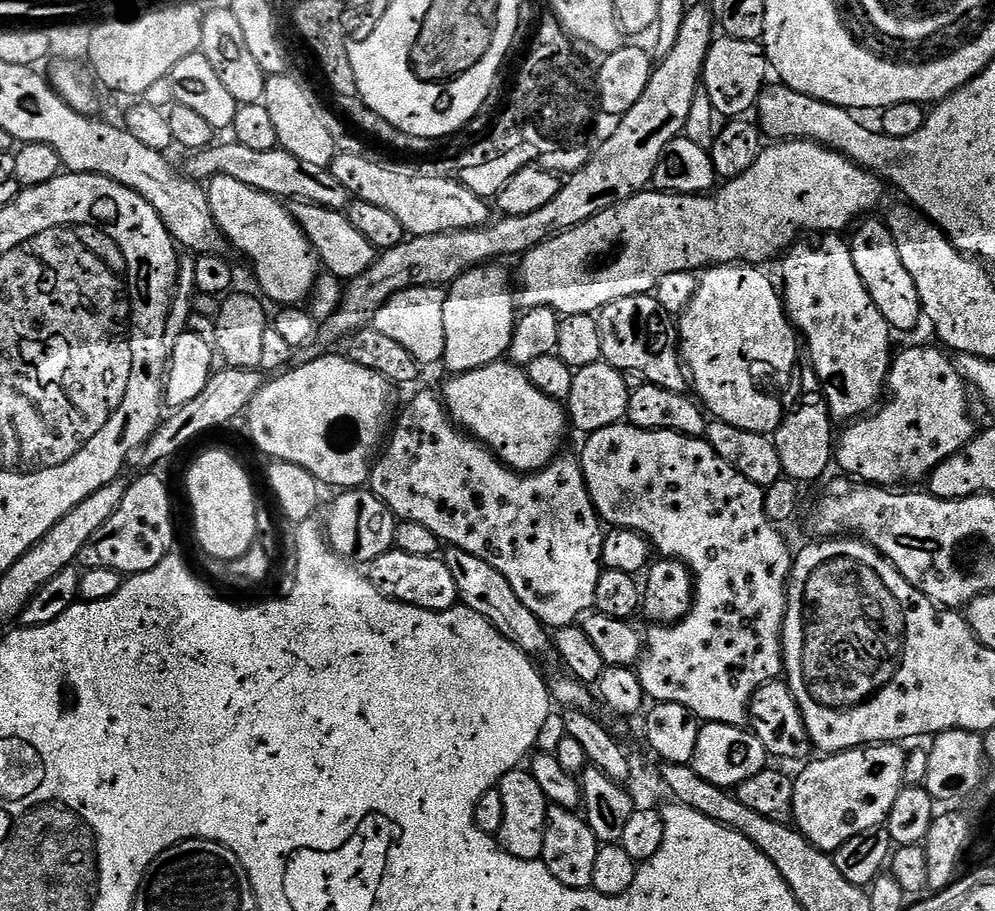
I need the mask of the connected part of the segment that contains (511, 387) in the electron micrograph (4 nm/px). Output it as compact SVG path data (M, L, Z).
M497 360L495 364L447 378L442 399L453 424L489 448L507 468L521 474L538 472L561 455L564 431L570 428L565 405L542 394L521 365Z

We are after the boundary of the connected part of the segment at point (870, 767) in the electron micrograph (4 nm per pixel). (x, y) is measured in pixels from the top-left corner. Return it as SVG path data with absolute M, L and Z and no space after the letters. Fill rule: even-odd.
M899 743L869 744L866 748L851 748L845 752L824 754L812 758L803 765L800 773L795 773L794 806L791 823L818 850L835 854L854 834L862 834L862 830L881 827L890 814L890 806L894 806L894 798L898 798L900 789L905 787L904 758L905 749Z

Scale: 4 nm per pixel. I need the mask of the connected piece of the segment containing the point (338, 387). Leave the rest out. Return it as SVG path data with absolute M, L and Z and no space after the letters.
M317 355L310 363L293 367L291 370L269 379L265 383L247 410L248 432L252 435L253 442L268 455L268 458L281 460L282 462L294 462L294 466L302 466L302 470L310 470L310 474L314 474L314 478L320 481L321 485L328 486L328 484L333 484L336 490L356 490L369 483L374 457L381 451L382 445L385 443L386 429L390 424L388 411L392 408L392 392L394 392L393 385L389 384L386 378L382 378L374 370L366 370L366 366L358 366L354 361L349 360L347 355Z

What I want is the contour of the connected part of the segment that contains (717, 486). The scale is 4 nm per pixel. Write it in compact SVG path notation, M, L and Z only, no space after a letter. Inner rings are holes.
M621 422L593 432L585 440L588 441L585 442L584 449L578 452L578 459L580 469L584 472L584 485L588 487L588 493L596 508L597 516L605 525L612 524L608 526L613 529L642 534L652 543L653 549L661 557L669 560L681 560L694 577L692 609L688 612L687 618L676 624L649 627L649 632L646 632L646 647L643 656L638 661L638 675L645 697L658 704L686 706L686 710L693 712L701 722L729 724L735 728L747 725L748 704L754 698L754 694L763 684L781 679L784 672L784 653L780 635L784 629L784 615L788 605L788 576L792 572L794 559L793 549L788 549L783 534L776 529L779 527L766 514L765 489L740 474L734 466L730 466L729 462L723 461L704 438L683 436L677 432L655 432L638 428L631 422Z

